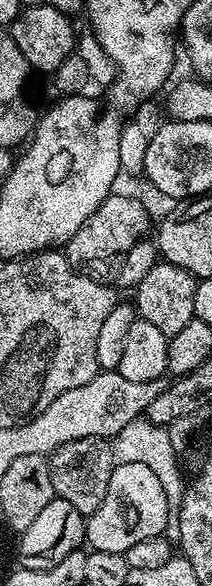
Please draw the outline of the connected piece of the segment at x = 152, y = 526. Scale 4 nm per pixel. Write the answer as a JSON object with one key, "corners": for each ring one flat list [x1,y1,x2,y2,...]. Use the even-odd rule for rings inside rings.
{"corners":[[145,463,116,464,113,475,109,475,109,491,105,491,105,500,101,507,86,518,86,544,94,551,113,551,126,554,133,543,141,543,141,539,162,537,167,533,169,519,169,503,165,497,165,487,161,487,161,479,153,475]]}

